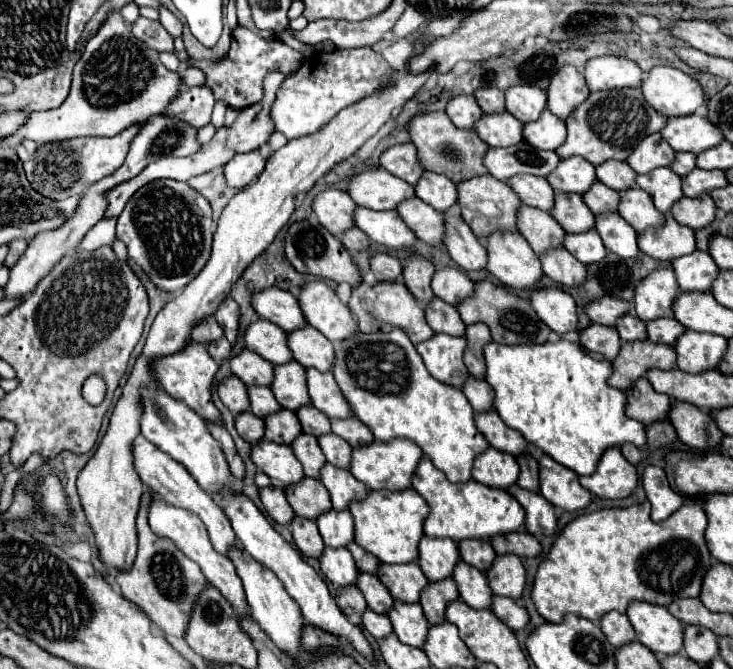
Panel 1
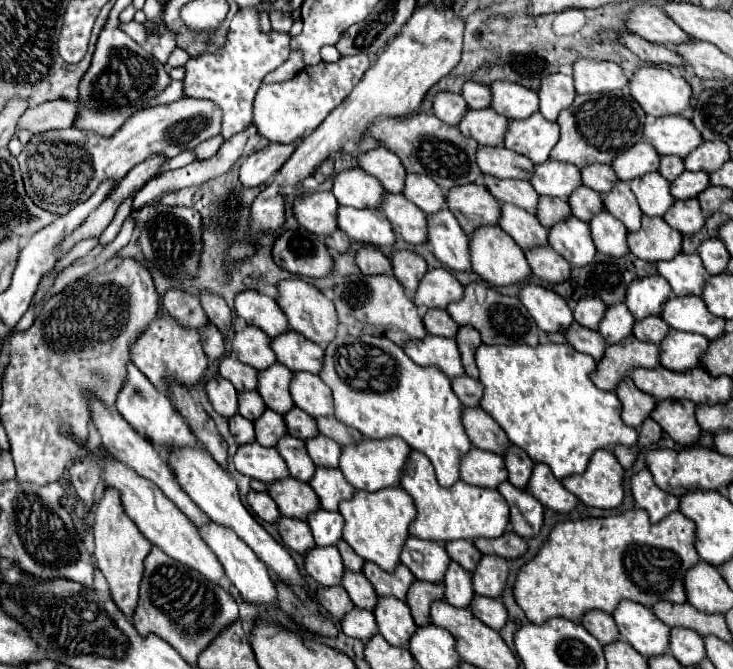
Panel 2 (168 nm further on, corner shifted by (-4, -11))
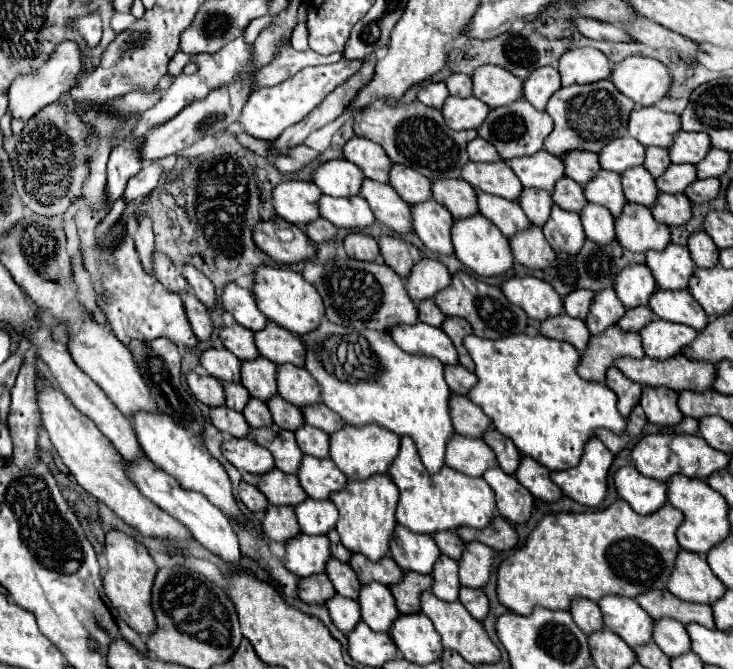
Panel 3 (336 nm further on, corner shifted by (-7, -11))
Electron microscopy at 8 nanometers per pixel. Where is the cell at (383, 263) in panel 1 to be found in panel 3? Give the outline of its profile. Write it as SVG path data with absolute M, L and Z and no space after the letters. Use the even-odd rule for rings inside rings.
M350 232L342 240L342 246L350 258L362 262L374 262L378 258L378 242L364 232Z

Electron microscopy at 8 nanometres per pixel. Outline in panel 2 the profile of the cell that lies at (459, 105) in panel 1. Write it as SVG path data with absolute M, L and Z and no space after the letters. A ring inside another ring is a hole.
M439 92L433 100L433 114L445 124L459 126L459 122L467 114L467 102L463 100L461 94Z

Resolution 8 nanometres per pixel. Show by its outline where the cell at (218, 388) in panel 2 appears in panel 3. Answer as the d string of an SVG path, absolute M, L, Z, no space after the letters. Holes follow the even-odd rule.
M190 370L186 374L186 382L190 386L190 392L206 406L210 406L210 408L222 406L222 384L218 380L214 380L210 374L198 374L198 372Z

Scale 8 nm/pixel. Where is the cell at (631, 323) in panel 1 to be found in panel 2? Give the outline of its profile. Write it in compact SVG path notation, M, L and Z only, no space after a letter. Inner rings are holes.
M615 304L607 308L607 316L603 318L603 324L599 326L599 332L607 340L607 344L617 344L629 336L633 336L635 318L625 308L625 304Z

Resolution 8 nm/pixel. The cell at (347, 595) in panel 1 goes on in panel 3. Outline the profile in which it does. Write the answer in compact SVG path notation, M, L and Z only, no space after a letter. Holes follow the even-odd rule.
M326 574L298 578L298 598L308 604L324 604L324 600L332 594L336 594L336 590Z

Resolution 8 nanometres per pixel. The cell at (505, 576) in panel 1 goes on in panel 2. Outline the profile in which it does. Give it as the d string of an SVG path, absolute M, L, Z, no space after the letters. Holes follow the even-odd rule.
M483 556L477 570L473 572L475 594L487 598L501 598L507 586L507 560L501 556Z

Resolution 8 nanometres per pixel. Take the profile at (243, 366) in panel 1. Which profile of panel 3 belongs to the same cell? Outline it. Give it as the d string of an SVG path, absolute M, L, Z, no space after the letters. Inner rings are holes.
M216 348L204 350L200 354L200 366L210 376L214 376L218 380L240 382L240 360L232 352L224 350L224 348L220 348L220 350L216 350Z

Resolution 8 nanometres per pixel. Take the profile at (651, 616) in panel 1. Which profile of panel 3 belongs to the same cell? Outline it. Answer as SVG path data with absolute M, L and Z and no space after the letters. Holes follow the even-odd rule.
M610 594L600 598L598 606L602 610L604 626L618 634L630 648L650 642L654 620L648 616L648 612L642 612L634 598Z

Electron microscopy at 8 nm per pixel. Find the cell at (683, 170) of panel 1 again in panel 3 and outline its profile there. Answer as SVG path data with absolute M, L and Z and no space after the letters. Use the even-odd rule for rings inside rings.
M646 148L646 156L644 156L644 168L654 176L662 176L664 168L670 166L670 158L668 158L668 150L666 148Z

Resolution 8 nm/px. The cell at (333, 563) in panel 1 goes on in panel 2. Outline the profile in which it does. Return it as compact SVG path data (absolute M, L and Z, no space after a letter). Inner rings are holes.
M315 546L305 556L305 570L311 578L315 578L321 586L339 586L343 580L343 558L337 548L319 548Z

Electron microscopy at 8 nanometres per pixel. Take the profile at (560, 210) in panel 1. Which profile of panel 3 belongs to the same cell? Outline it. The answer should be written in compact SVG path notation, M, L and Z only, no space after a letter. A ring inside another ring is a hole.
M522 188L518 200L520 208L524 210L524 214L528 216L528 220L536 226L544 226L548 216L550 216L550 208L552 208L552 200L550 200L550 192L546 190L538 190L538 188Z

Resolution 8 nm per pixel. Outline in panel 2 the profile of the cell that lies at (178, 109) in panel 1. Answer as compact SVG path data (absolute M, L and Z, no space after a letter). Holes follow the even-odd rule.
M183 98L173 104L161 104L137 112L111 138L79 132L75 128L51 130L33 136L19 154L19 166L31 200L43 210L67 214L75 204L89 200L101 182L119 182L135 164L147 160L151 154L159 152L173 158L185 148L197 148L219 132L221 112L213 102Z

